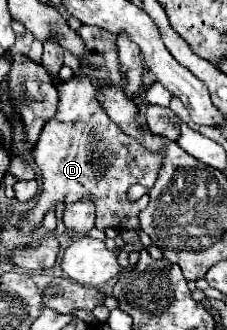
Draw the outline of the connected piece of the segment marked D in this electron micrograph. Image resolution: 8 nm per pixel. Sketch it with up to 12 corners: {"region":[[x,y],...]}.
{"region":[[81,26],[87,62],[61,84],[33,160],[43,188],[19,228],[93,196],[97,228],[139,230],[161,154],[113,124],[111,32]]}

